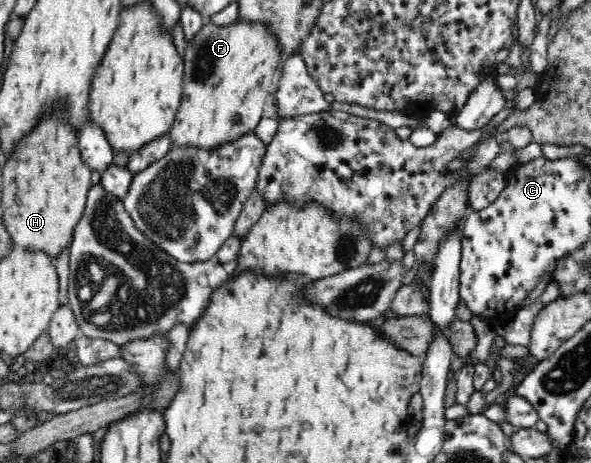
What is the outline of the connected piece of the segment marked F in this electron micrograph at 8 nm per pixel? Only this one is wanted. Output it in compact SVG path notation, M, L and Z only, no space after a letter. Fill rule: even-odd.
M238 17L225 25L216 25L205 19L200 30L192 38L186 38L183 52L182 102L169 130L173 146L216 148L224 142L236 140L242 134L255 130L262 118L264 102L270 96L270 92L274 92L274 86L279 80L282 62L281 45L269 29L269 22L254 22Z

